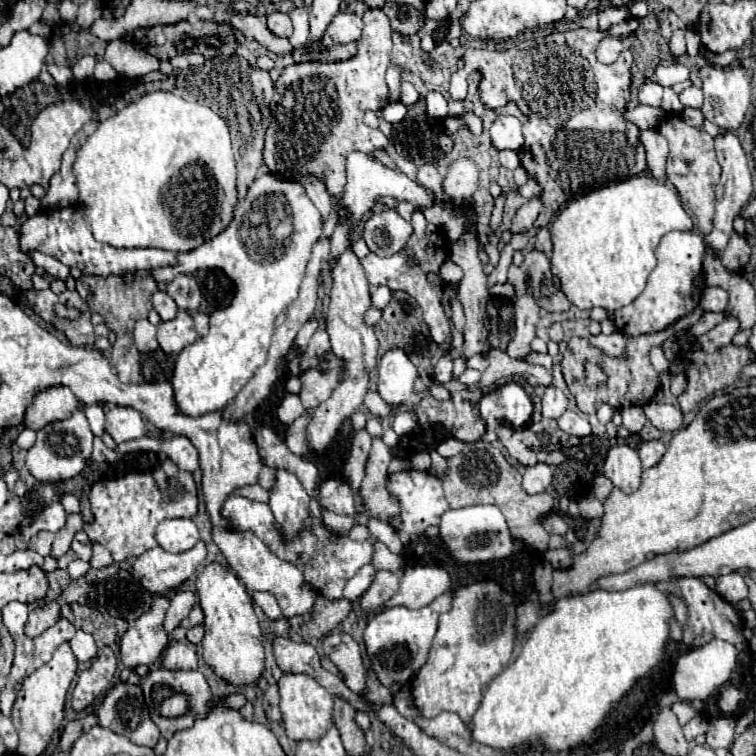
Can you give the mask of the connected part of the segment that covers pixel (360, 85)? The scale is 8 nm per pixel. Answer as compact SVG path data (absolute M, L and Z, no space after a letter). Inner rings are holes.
M368 9L364 13L364 29L358 39L358 51L346 61L306 61L288 65L274 85L270 103L272 121L266 131L264 163L268 169L292 175L320 175L326 181L328 193L342 197L346 183L346 155L358 149L358 127L368 109L380 111L392 101L384 81L390 65L392 27L382 9Z

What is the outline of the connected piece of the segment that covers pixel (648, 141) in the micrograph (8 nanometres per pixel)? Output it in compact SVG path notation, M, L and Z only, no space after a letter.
M648 129L648 131L640 133L640 141L646 147L646 159L648 159L650 173L658 181L664 181L666 179L664 167L666 167L666 157L668 157L668 151L670 151L670 147L666 143L666 137L658 135L656 129Z

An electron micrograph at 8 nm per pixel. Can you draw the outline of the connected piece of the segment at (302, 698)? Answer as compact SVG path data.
M282 675L280 687L280 711L286 727L286 735L294 741L320 739L332 725L332 695L310 675Z

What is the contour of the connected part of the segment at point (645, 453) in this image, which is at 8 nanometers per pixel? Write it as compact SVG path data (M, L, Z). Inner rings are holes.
M652 439L652 441L644 441L644 443L640 445L640 449L638 449L640 459L642 459L642 467L644 467L644 469L654 467L654 465L662 459L664 451L666 451L666 447L664 447L662 441L656 441L656 439Z

